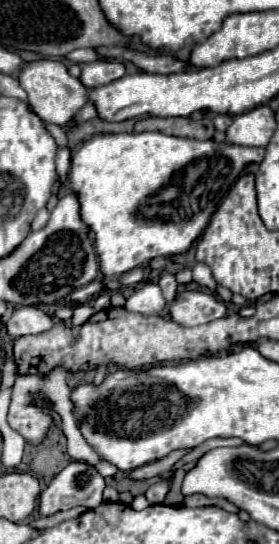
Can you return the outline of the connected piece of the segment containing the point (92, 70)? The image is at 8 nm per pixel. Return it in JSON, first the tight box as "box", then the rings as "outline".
{"box":[79,62,125,88],"outline":[[[89,62],[83,64],[79,80],[85,88],[101,88],[101,84],[109,84],[109,80],[117,80],[125,74],[125,66],[121,62]]]}

